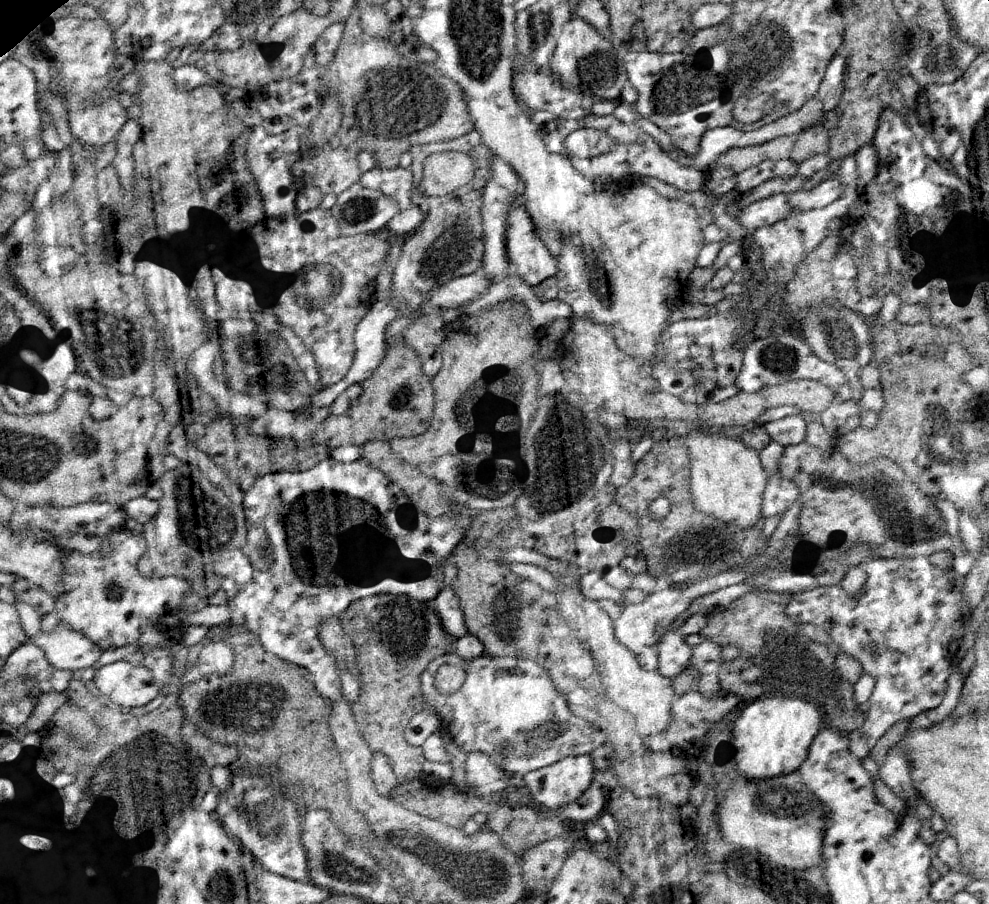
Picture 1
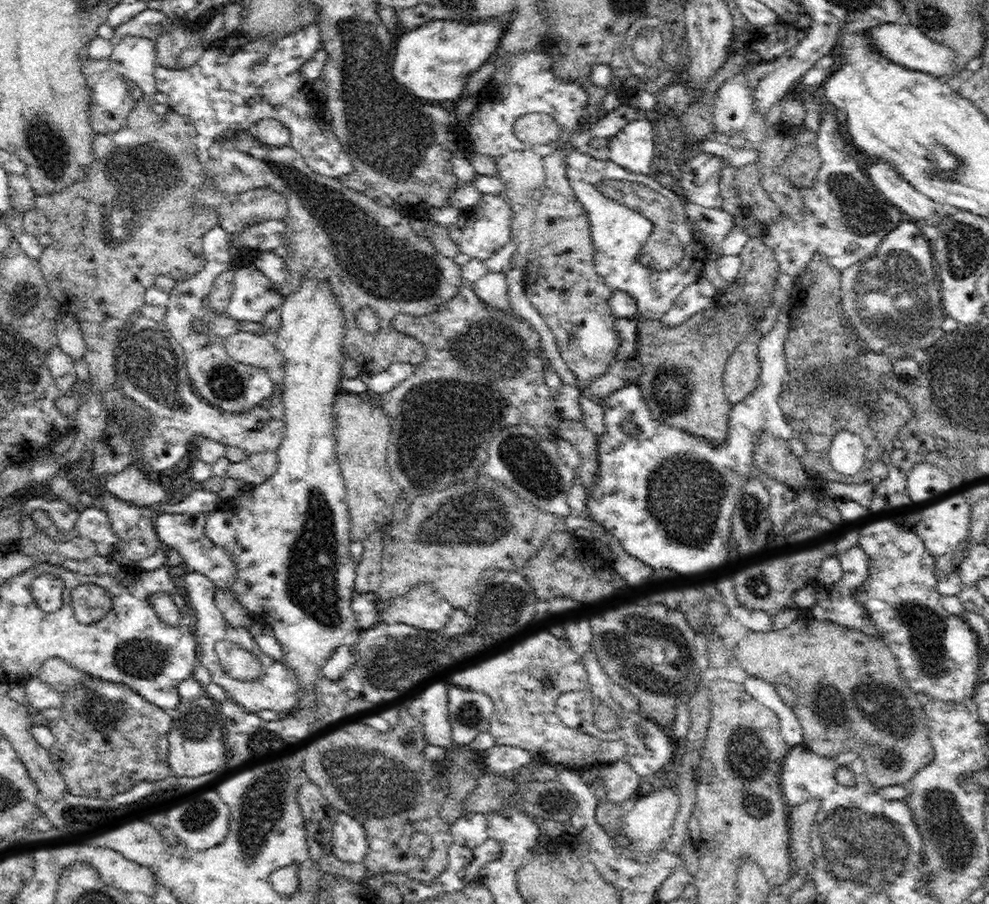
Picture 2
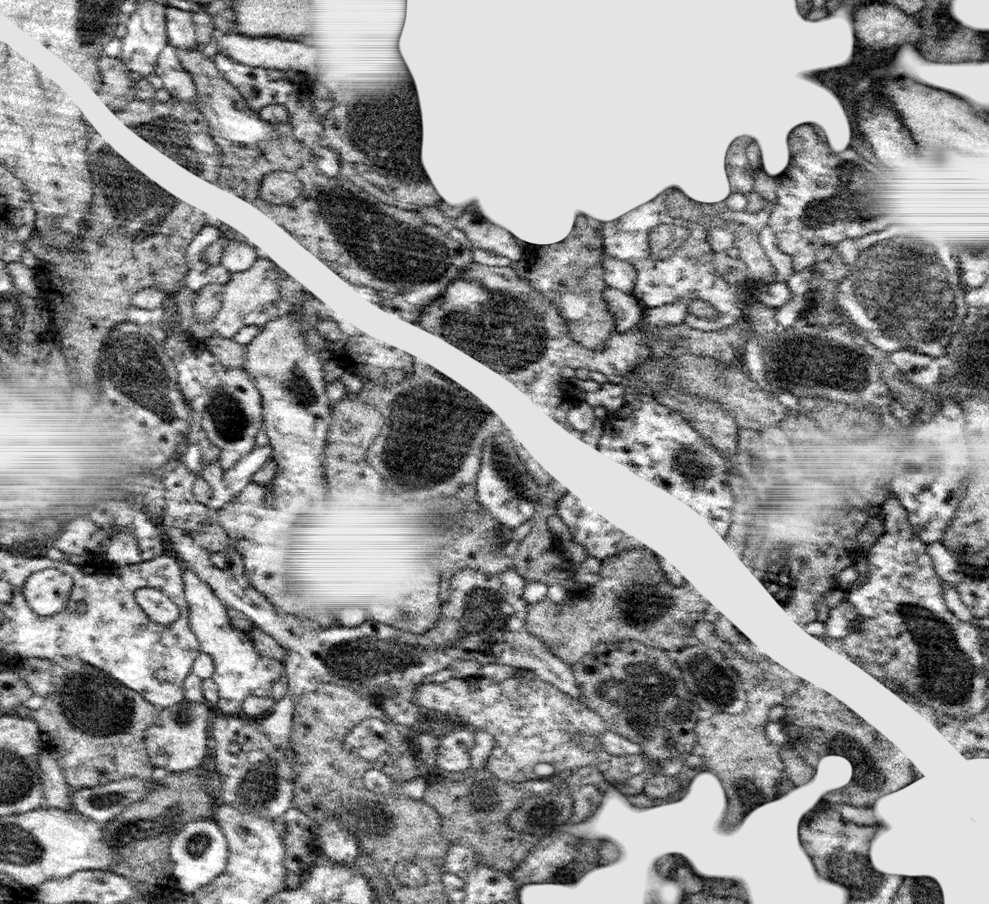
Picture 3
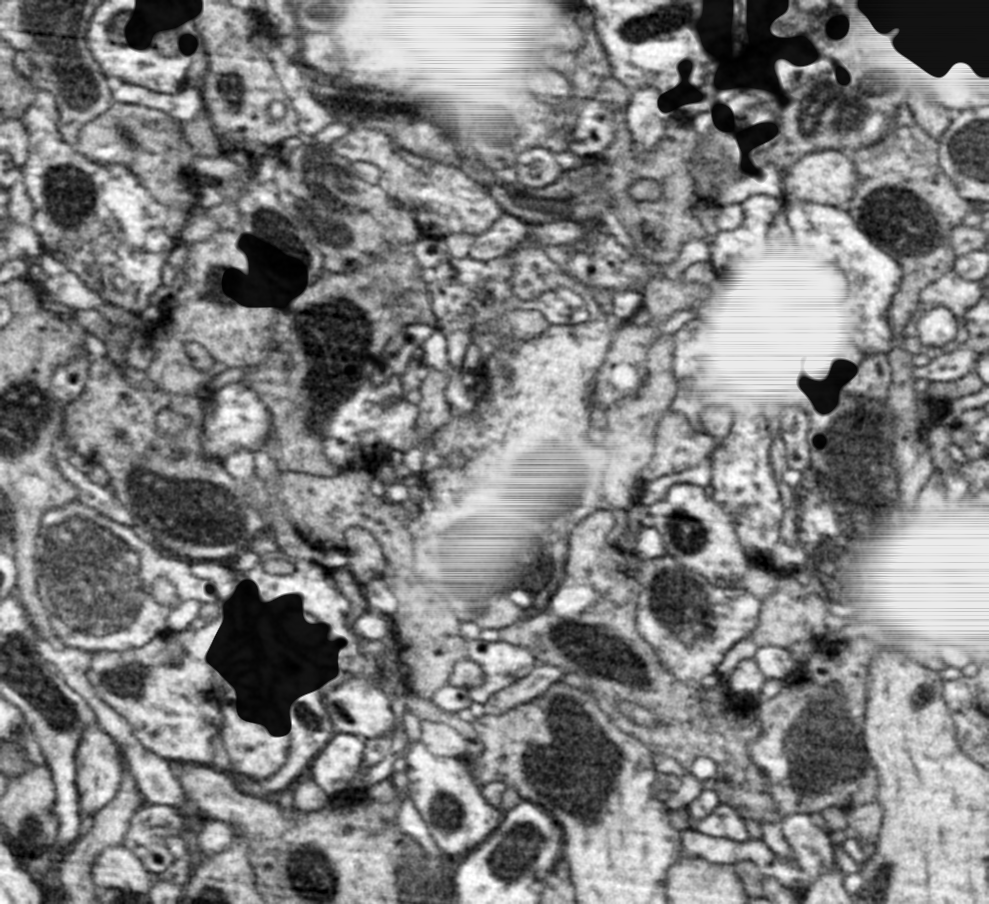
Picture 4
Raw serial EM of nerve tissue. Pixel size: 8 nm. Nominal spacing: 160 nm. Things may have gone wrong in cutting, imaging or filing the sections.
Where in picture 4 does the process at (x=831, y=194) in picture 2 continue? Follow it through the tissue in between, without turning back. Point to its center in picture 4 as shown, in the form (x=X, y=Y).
(x=163, y=689)

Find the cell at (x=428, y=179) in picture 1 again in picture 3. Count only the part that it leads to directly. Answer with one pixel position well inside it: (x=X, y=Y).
(x=330, y=783)

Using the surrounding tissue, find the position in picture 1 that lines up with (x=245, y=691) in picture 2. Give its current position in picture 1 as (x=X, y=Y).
(x=576, y=121)

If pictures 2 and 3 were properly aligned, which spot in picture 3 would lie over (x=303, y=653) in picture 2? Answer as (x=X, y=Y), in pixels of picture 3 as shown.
(x=288, y=651)

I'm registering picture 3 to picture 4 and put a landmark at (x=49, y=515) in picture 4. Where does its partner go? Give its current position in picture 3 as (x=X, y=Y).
(x=951, y=357)

